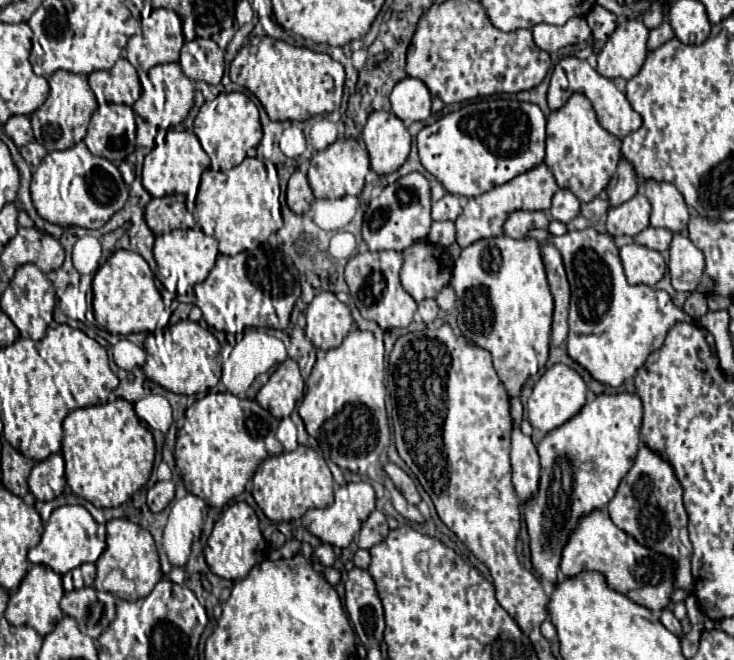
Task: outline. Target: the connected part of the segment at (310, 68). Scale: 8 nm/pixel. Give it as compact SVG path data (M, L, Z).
M264 35L252 37L238 51L230 67L230 79L258 97L270 121L304 121L310 115L324 115L340 107L344 67L326 53L294 47Z

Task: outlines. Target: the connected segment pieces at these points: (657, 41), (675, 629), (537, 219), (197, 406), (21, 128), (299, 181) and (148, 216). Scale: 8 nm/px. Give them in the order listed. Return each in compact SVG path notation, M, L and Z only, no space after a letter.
M662 23L660 27L656 27L656 29L652 29L650 31L650 39L648 39L648 49L656 49L656 47L660 47L662 43L666 43L668 39L672 39L674 37L674 31L672 31L672 27L670 27L670 23Z
M664 609L664 611L662 611L660 621L662 621L662 625L664 625L668 631L672 631L672 633L678 635L678 637L682 637L682 625L680 625L680 621L674 617L674 613L672 613L670 609Z
M512 211L506 221L504 221L504 233L514 237L514 239L522 239L526 235L526 231L530 227L548 227L548 217L542 211Z
M208 393L206 397L194 401L186 409L186 419L182 429L178 431L174 457L176 457L176 469L184 481L187 495L192 493L194 499L198 499L198 511L202 511L202 517L205 507L222 508L232 497L238 497L246 489L246 483L256 473L258 465L266 457L280 455L284 451L280 441L276 439L276 429L278 429L276 417L272 417L256 401L240 399L232 393L214 393L214 395Z
M14 115L6 121L4 125L6 135L10 135L10 139L14 139L16 147L22 147L30 141L34 141L34 133L32 133L32 125L30 125L30 117L24 115Z
M294 171L290 181L288 181L288 189L286 189L286 203L288 203L288 207L294 213L302 215L302 213L306 213L310 209L312 201L314 201L314 195L312 195L312 189L308 185L306 175L300 173L300 171Z
M170 195L152 199L144 211L146 225L154 235L164 235L174 229L184 229L184 195Z

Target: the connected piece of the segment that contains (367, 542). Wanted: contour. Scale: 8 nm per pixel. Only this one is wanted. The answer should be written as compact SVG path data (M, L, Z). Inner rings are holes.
M376 509L362 523L362 529L360 529L360 535L358 535L358 547L360 549L370 549L370 547L378 545L382 539L386 539L386 535L388 535L386 515Z

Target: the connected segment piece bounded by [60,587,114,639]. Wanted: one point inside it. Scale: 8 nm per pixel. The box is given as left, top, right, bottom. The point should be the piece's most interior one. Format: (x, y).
(83, 604)

